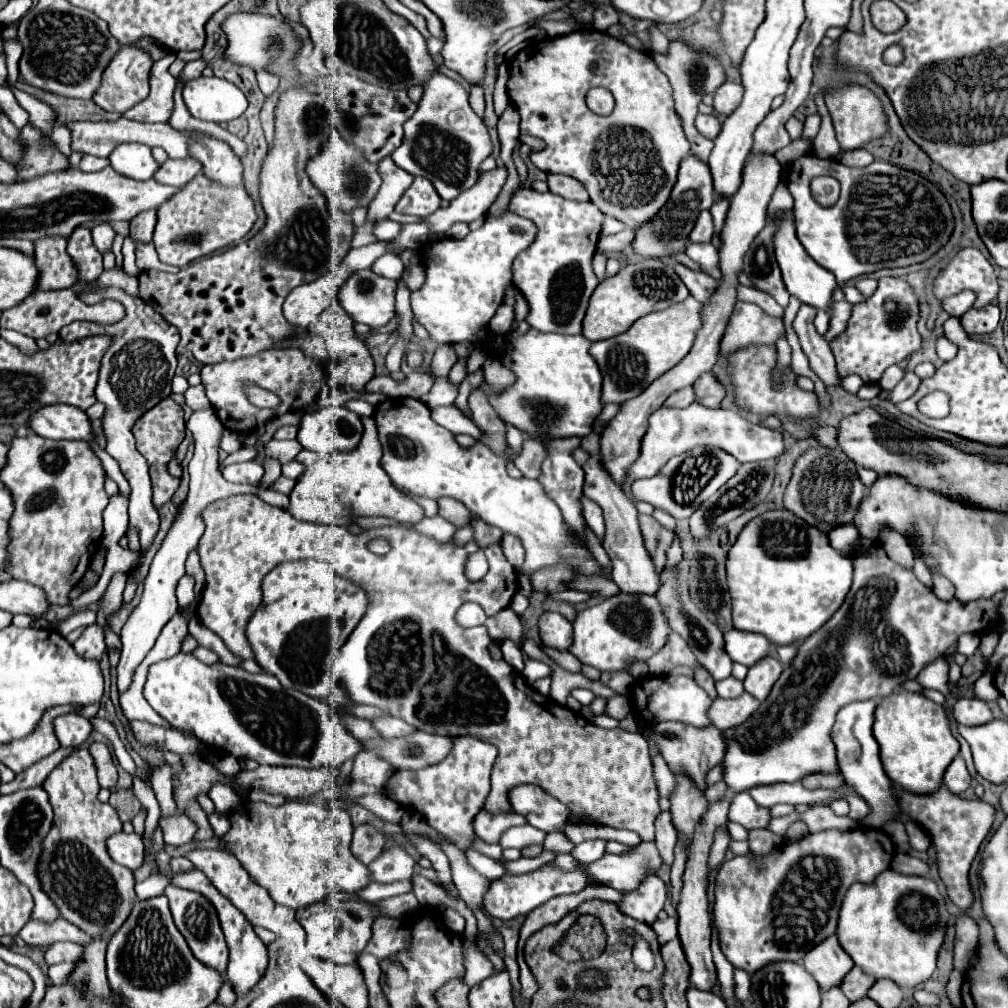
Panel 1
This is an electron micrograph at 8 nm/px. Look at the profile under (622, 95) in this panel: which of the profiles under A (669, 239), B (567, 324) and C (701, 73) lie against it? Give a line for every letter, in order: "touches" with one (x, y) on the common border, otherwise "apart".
A: touches (668, 197)
B: touches (598, 208)
C: touches (673, 102)

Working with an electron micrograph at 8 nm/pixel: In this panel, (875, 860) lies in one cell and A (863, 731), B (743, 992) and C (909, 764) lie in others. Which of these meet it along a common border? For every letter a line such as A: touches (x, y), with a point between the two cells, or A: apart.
A: touches (870, 827)
B: touches (743, 971)
C: apart

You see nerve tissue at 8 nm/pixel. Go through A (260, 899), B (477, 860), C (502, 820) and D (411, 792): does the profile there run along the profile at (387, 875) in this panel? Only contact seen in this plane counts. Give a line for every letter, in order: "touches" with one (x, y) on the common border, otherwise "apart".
A: apart
B: apart
C: apart
D: apart

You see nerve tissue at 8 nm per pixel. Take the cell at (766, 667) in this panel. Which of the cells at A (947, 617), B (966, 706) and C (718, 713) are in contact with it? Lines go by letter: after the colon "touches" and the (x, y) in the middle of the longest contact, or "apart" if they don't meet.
A: touches (773, 685)
B: apart
C: touches (754, 696)

